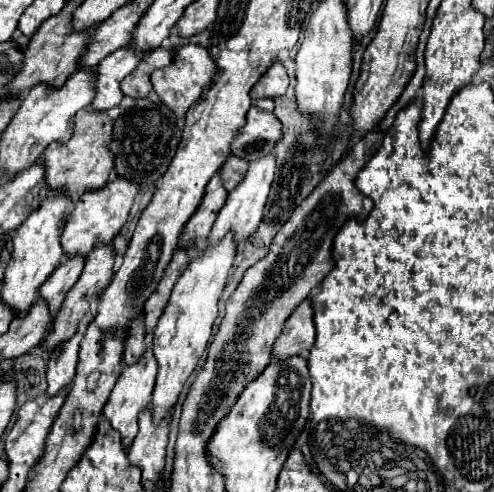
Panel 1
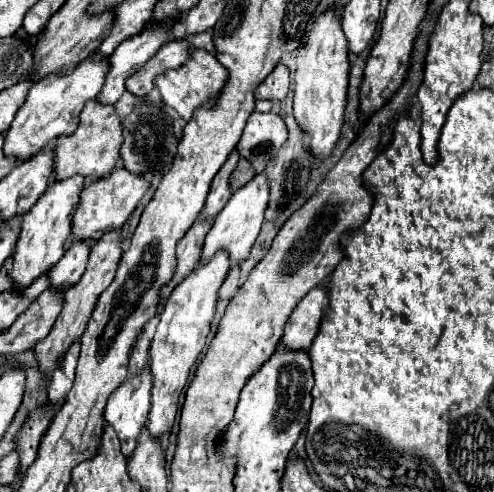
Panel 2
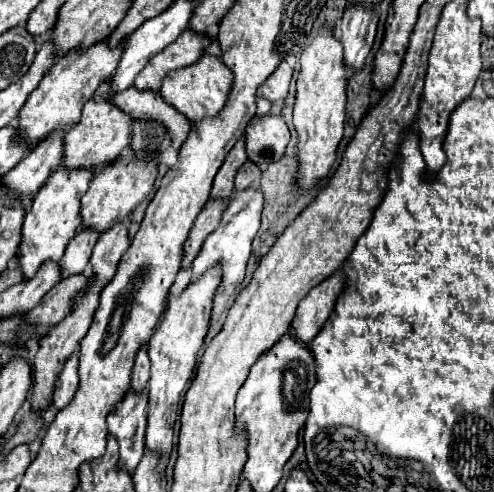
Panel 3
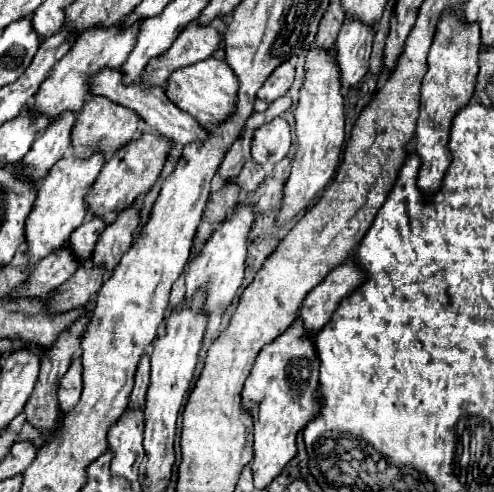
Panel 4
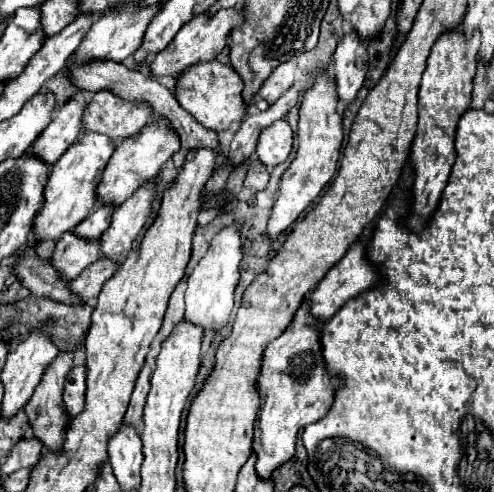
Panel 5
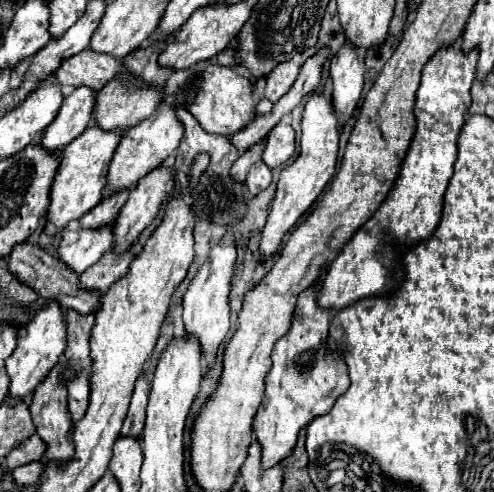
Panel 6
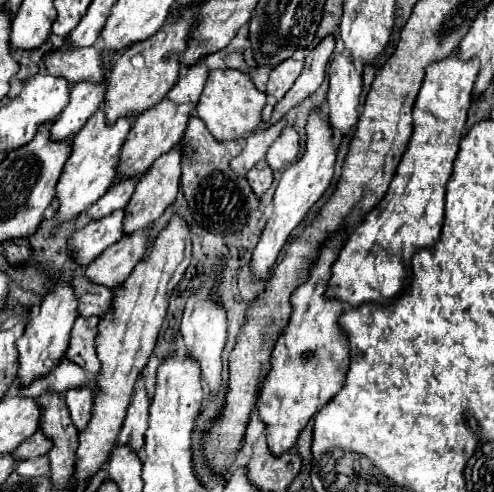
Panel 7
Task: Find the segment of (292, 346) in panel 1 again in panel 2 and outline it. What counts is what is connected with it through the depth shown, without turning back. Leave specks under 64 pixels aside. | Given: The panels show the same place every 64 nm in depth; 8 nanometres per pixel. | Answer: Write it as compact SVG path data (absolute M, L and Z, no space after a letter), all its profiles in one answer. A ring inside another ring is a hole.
M322 284L308 292L294 308L286 324L282 344L292 350L308 350L320 328L320 320L326 308L328 308L328 286Z

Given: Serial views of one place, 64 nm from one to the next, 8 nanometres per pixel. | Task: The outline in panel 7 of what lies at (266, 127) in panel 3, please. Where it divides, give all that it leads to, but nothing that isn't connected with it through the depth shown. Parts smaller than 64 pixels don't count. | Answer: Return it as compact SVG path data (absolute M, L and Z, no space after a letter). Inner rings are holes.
M288 126L282 130L280 138L268 148L266 162L270 164L272 170L280 170L294 164L298 160L298 154L300 154L300 136L292 126Z

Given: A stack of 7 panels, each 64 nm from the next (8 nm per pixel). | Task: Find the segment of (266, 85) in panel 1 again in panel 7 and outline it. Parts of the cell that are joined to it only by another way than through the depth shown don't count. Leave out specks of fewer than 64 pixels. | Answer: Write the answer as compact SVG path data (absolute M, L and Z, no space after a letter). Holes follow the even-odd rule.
M292 58L280 62L270 74L270 80L268 80L268 86L266 86L266 94L276 96L278 100L284 98L284 94L292 88L294 80L300 76L302 66L304 66L304 62L298 62L298 60L292 60Z

